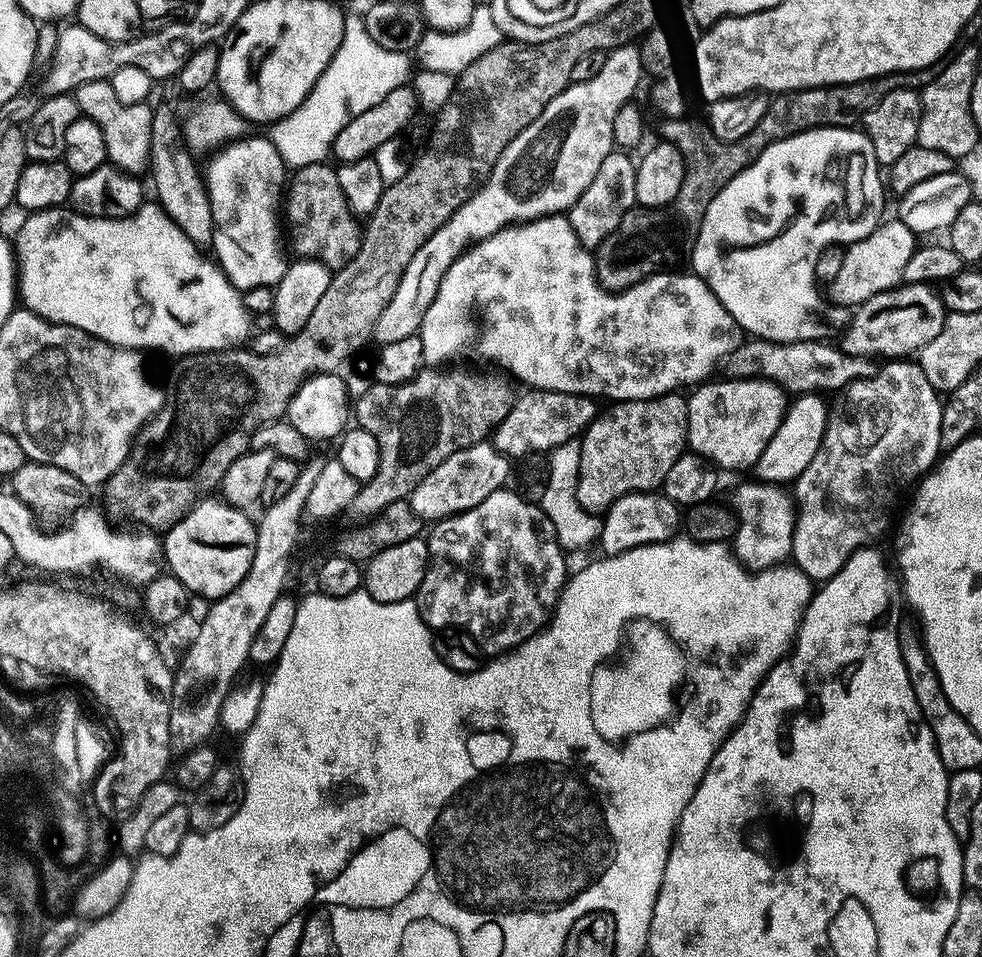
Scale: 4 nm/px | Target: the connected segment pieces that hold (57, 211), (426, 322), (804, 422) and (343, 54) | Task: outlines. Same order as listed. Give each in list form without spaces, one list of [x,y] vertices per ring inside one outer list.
[[[145,202],[134,214],[123,216],[118,222],[90,222],[89,217],[68,206],[47,208],[41,212],[30,212],[23,217],[20,229],[14,236],[14,260],[18,265],[18,296],[27,311],[38,314],[43,320],[51,320],[53,324],[69,324],[86,334],[105,340],[119,348],[157,348],[160,352],[169,352],[172,358],[190,356],[194,352],[221,352],[224,348],[234,348],[245,343],[248,336],[248,319],[250,313],[244,308],[242,292],[224,275],[223,270],[203,260],[201,249],[179,229],[156,202]]]
[[[557,214],[554,216],[542,216],[539,220],[530,220],[527,224],[517,224],[515,226],[509,226],[503,228],[501,232],[495,232],[490,238],[481,240],[469,247],[465,252],[462,253],[456,261],[450,266],[450,270],[444,275],[444,278],[440,285],[438,286],[438,294],[434,294],[434,302],[430,302],[430,306],[426,310],[426,314],[422,318],[420,323],[419,338],[422,342],[422,354],[424,355],[423,363],[428,366],[444,366],[452,360],[455,356],[460,356],[463,352],[477,352],[484,360],[489,360],[492,364],[497,364],[500,369],[503,370],[509,377],[515,378],[521,385],[529,386],[531,389],[539,390],[541,392],[565,392],[566,394],[574,394],[575,396],[590,396],[593,398],[601,398],[600,396],[605,396],[605,401],[615,402],[618,400],[645,400],[646,398],[654,398],[655,396],[665,396],[668,392],[675,392],[677,390],[683,389],[683,384],[688,384],[687,386],[696,386],[701,382],[707,381],[709,377],[713,375],[712,371],[719,369],[721,367],[722,361],[728,357],[728,355],[735,350],[738,343],[738,329],[734,318],[730,314],[730,310],[726,310],[726,306],[722,306],[722,302],[718,302],[718,298],[712,293],[706,286],[706,282],[700,279],[699,276],[695,274],[687,274],[688,276],[680,276],[679,271],[676,270],[665,270],[662,272],[657,272],[656,275],[646,278],[642,282],[638,282],[634,286],[625,288],[622,292],[610,292],[606,288],[602,288],[600,283],[596,281],[596,261],[594,259],[593,253],[589,249],[585,248],[583,244],[580,243],[579,238],[574,234],[574,230],[570,226],[567,215]]]
[[[800,394],[791,401],[790,407],[782,426],[774,430],[774,438],[766,442],[766,450],[758,458],[754,469],[755,479],[766,484],[787,485],[789,482],[795,482],[810,466],[814,454],[818,454],[818,446],[824,437],[824,431],[828,425],[830,408],[824,405],[825,397],[820,394]]]
[[[345,19],[342,42],[326,70],[322,70],[304,101],[291,114],[271,125],[271,142],[289,169],[295,170],[329,159],[338,130],[342,130],[346,122],[362,114],[362,110],[371,104],[382,102],[382,98],[397,87],[396,58],[395,51],[384,49],[367,33],[363,19]]]

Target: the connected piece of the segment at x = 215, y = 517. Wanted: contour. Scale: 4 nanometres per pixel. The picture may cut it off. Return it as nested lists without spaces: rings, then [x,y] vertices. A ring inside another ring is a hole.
[[[205,498],[196,504],[190,511],[183,516],[180,521],[176,523],[173,528],[169,528],[167,532],[162,536],[162,560],[166,565],[167,571],[179,578],[181,582],[187,586],[189,593],[195,594],[196,592],[200,596],[209,596],[209,601],[215,602],[220,599],[221,596],[227,594],[230,590],[234,590],[234,586],[238,586],[246,578],[246,570],[250,570],[250,562],[254,562],[254,550],[256,549],[256,524],[254,520],[248,517],[247,511],[239,508],[232,507],[231,504],[225,502],[223,499],[217,498]]]

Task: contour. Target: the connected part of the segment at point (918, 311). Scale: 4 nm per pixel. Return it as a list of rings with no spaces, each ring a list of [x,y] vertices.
[[[907,282],[886,290],[882,294],[874,294],[874,298],[870,298],[866,303],[859,305],[853,312],[856,313],[853,314],[852,321],[849,322],[848,329],[844,332],[844,337],[838,340],[838,347],[848,355],[869,358],[879,358],[878,356],[908,358],[919,353],[920,348],[926,346],[926,342],[931,342],[942,330],[946,315],[944,303],[941,302],[935,291],[930,290],[929,285]]]

